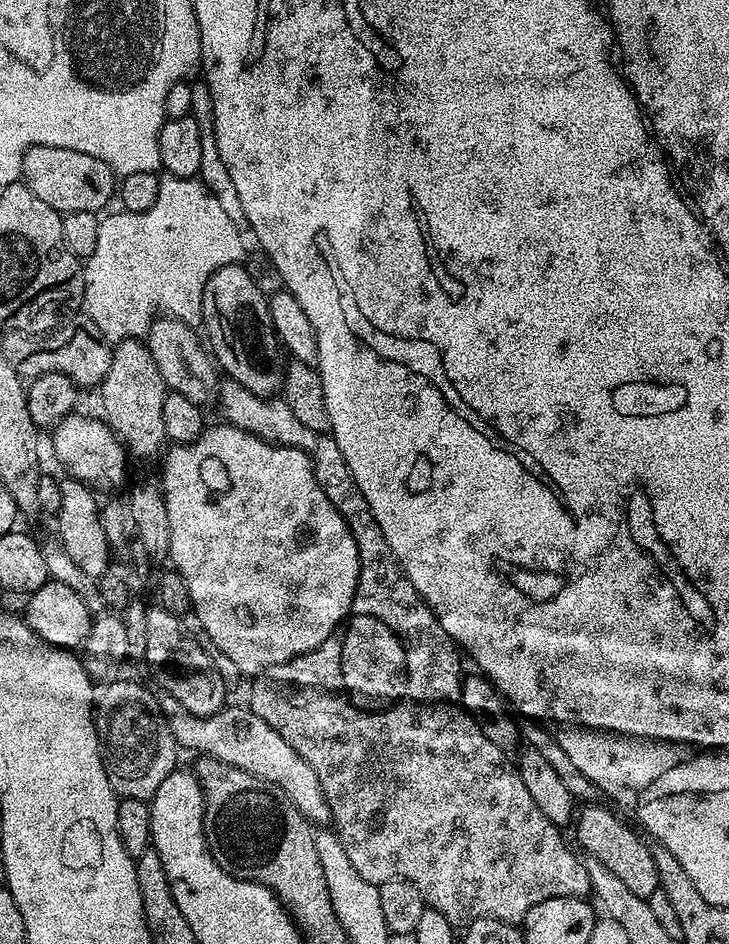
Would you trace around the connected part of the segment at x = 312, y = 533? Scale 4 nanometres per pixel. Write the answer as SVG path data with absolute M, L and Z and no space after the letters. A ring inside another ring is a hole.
M219 422L205 427L204 433L188 444L172 444L163 453L164 473L158 478L160 491L163 493L166 513L169 519L170 542L169 557L171 567L186 582L191 611L196 611L196 620L204 627L208 635L207 643L217 653L227 656L245 677L255 678L270 666L284 664L296 656L314 650L333 636L349 619L352 603L356 597L360 559L358 546L354 542L354 534L346 526L342 514L334 510L334 502L326 498L322 486L318 486L318 478L314 478L312 457L301 448L291 448L281 444L267 444L262 438L250 434L242 428L235 428L227 422Z

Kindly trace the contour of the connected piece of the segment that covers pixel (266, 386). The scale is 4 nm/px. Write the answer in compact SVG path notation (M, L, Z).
M243 263L227 264L210 274L204 287L202 328L219 371L246 390L272 398L281 391L284 381L285 365L280 364L282 345L270 322L268 296L244 267Z

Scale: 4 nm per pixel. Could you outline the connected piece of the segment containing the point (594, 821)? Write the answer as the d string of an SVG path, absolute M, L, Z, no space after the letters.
M592 802L579 809L578 815L574 820L577 842L588 851L587 855L591 859L602 862L602 866L606 866L606 870L610 870L610 874L617 876L633 894L638 894L645 898L650 894L654 894L654 890L660 887L660 883L658 882L658 866L654 866L654 858L652 857L649 841L639 831L636 833L626 821L615 816L610 809L603 808L602 805L603 803L600 802Z

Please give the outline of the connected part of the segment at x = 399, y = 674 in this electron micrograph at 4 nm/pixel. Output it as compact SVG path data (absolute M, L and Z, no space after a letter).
M354 614L347 621L341 640L339 679L352 704L364 711L384 711L395 704L407 683L404 644L398 636L373 615Z

